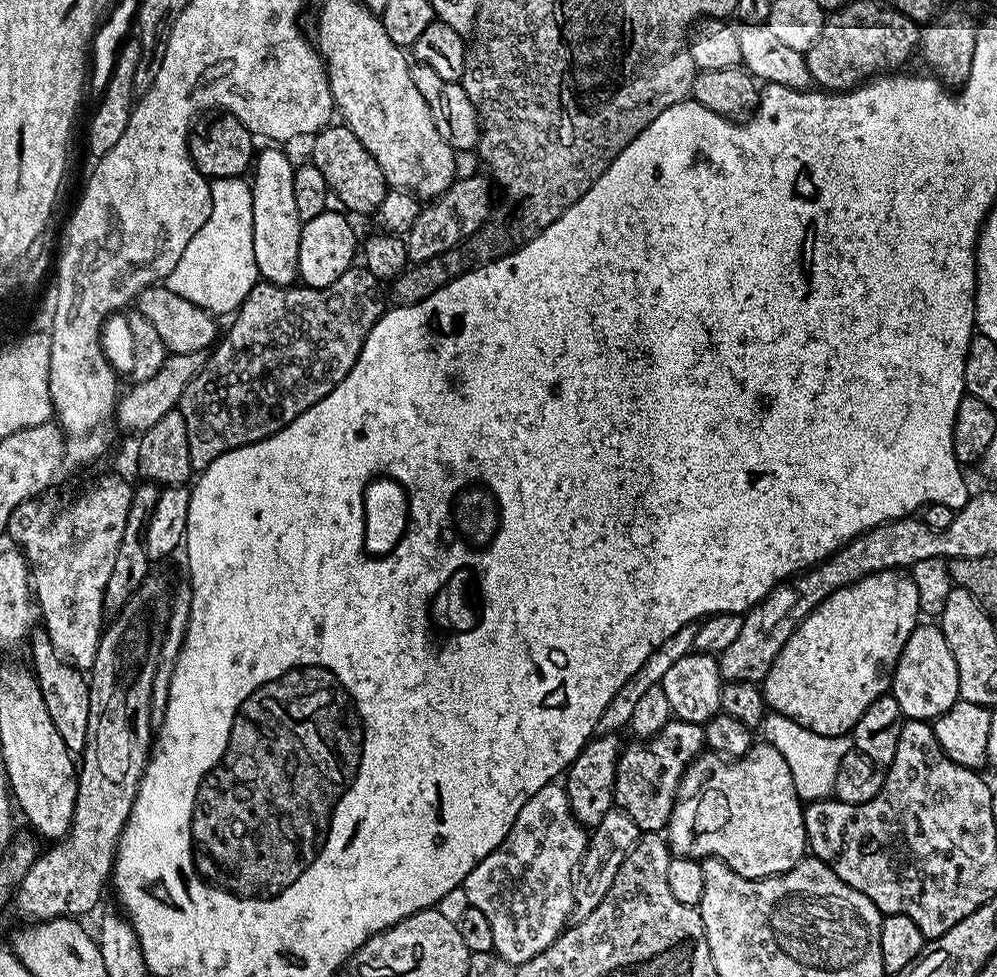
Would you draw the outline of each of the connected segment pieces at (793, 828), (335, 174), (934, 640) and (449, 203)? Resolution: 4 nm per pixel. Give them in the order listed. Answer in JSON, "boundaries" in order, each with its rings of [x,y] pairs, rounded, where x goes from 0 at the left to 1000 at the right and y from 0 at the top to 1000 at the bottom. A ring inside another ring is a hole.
{"boundaries":[[[[758,759],[747,774],[738,777],[717,772],[699,774],[682,798],[670,838],[668,859],[674,876],[687,876],[703,882],[711,878],[722,880],[744,899],[767,901],[770,897],[790,893],[806,879],[810,855],[804,820],[796,809],[794,789],[788,784],[784,771],[776,768],[772,760]]],[[[334,125],[312,140],[311,147],[313,147],[311,166],[319,170],[319,174],[323,174],[323,182],[327,182],[330,198],[336,204],[338,201],[350,218],[376,218],[377,212],[383,207],[383,203],[387,203],[391,193],[383,178],[383,170],[375,166],[371,154],[367,154],[367,149],[359,145],[356,137],[344,126]]],[[[920,638],[919,643],[909,653],[909,661],[905,661],[905,669],[895,687],[895,703],[893,710],[901,719],[901,727],[905,727],[907,737],[940,737],[953,723],[963,715],[961,706],[961,682],[957,678],[957,669],[953,669],[953,661],[949,661],[949,653],[945,645],[938,639]]],[[[464,180],[454,184],[453,189],[444,199],[422,212],[419,227],[415,227],[407,243],[409,264],[413,270],[422,270],[462,253],[470,244],[476,243],[478,235],[492,222],[495,216],[494,189],[481,180]]]]}

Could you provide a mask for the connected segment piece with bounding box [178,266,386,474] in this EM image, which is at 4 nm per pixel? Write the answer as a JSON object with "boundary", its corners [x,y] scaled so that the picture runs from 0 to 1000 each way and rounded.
{"boundary":[[[364,272],[348,274],[338,287],[331,289],[331,293],[326,295],[308,293],[283,295],[278,291],[268,289],[257,290],[232,324],[234,328],[233,333],[229,336],[229,341],[226,344],[224,341],[220,345],[219,351],[212,357],[211,363],[201,376],[201,382],[189,392],[187,399],[183,399],[179,421],[183,424],[183,428],[187,428],[187,452],[191,452],[191,477],[194,484],[204,483],[211,477],[211,473],[215,473],[215,469],[219,469],[231,461],[239,461],[243,456],[273,446],[291,432],[295,432],[295,428],[299,428],[299,424],[311,420],[311,416],[315,416],[320,409],[327,407],[331,403],[331,399],[335,399],[335,395],[339,395],[339,391],[343,391],[343,387],[347,387],[347,383],[351,383],[351,379],[357,374],[357,367],[371,342],[371,338],[380,330],[387,318],[387,307],[385,311],[384,305],[381,304],[381,295],[383,295],[382,288],[377,287],[375,280],[371,280],[369,275]]]}

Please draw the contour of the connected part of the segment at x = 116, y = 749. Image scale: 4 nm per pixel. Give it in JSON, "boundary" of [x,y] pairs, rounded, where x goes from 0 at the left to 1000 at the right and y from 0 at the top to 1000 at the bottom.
{"boundary":[[[150,588],[144,593],[142,600],[134,604],[130,616],[126,616],[126,620],[122,620],[122,624],[107,636],[104,646],[100,648],[98,669],[90,685],[88,698],[90,743],[82,771],[84,779],[79,779],[75,797],[76,820],[72,843],[63,860],[55,861],[45,872],[43,869],[37,875],[30,890],[26,890],[26,899],[22,899],[14,918],[14,929],[25,938],[25,943],[53,942],[59,938],[84,940],[87,933],[95,931],[96,924],[104,913],[104,905],[106,909],[109,904],[112,883],[116,880],[116,867],[130,837],[136,810],[140,807],[140,797],[154,760],[154,746],[150,741],[151,702],[158,683],[159,663],[163,659],[163,650],[166,649],[173,612],[174,607],[169,602],[168,592]]]}

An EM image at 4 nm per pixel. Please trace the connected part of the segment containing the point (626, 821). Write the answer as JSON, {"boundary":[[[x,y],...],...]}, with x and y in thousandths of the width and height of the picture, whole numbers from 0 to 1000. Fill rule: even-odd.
{"boundary":[[[617,825],[610,830],[608,837],[604,837],[604,841],[600,841],[598,847],[593,849],[590,868],[574,902],[574,946],[584,944],[584,940],[589,940],[600,928],[600,923],[608,919],[608,911],[612,911],[613,905],[616,904],[616,895],[620,895],[620,886],[624,886],[628,874],[642,861],[643,855],[640,845],[636,845],[636,837],[632,837]]]}

